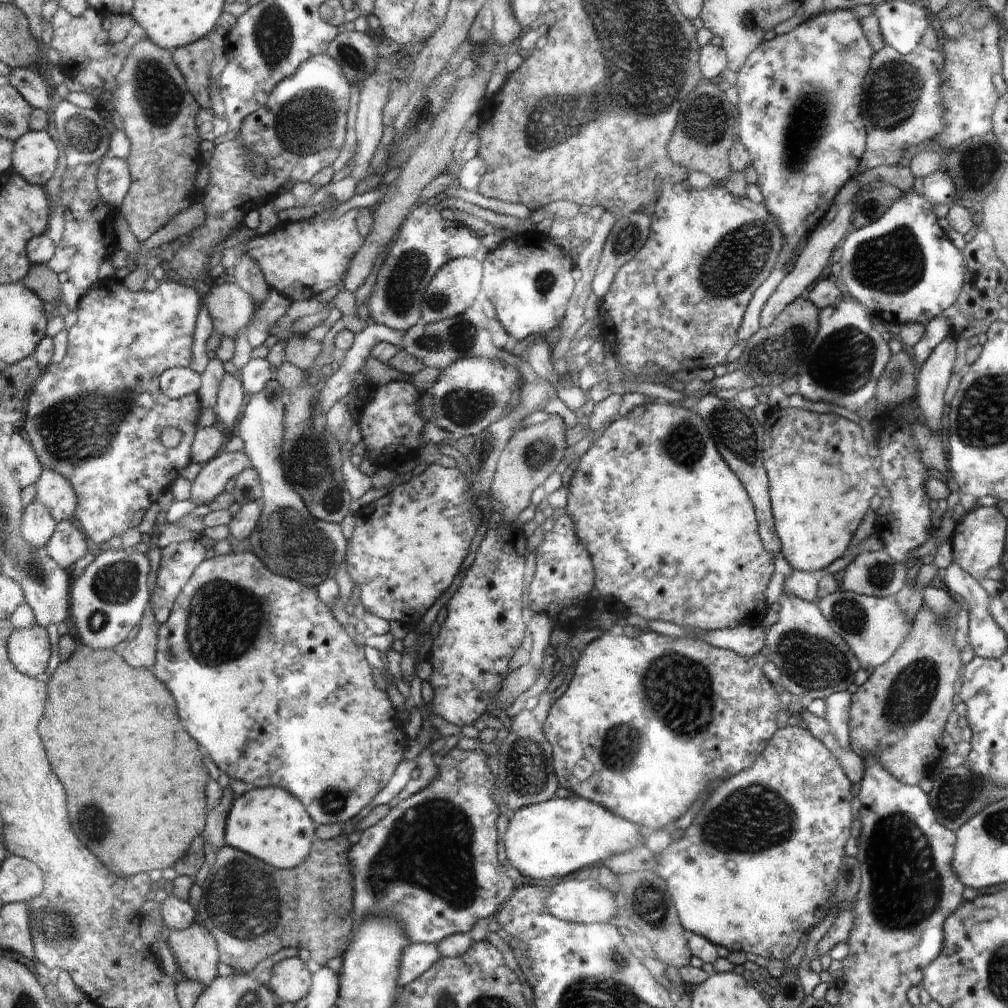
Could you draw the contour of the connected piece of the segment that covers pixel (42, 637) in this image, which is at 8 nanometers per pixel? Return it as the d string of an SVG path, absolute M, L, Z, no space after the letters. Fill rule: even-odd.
M36 622L30 628L16 628L10 644L12 660L16 660L20 672L28 672L34 678L44 676L48 672L50 658L54 656L54 652L50 632L43 624Z

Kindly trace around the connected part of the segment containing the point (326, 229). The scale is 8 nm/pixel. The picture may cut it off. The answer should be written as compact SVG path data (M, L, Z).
M360 208L351 209L336 220L326 220L312 224L309 220L286 221L280 223L267 235L253 238L249 241L249 255L255 258L262 269L265 281L270 288L276 289L292 302L306 301L312 299L316 294L336 286L351 264L350 258L363 248L365 239L359 232L358 220Z

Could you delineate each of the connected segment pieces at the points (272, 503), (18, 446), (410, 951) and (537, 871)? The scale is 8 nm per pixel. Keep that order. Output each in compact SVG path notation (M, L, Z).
M275 378L270 379L260 394L248 396L245 414L239 422L250 466L257 470L263 490L262 514L249 538L250 551L273 573L316 588L324 580L334 578L338 566L345 562L346 540L340 523L314 518L302 497L286 480L281 459L286 396L281 384Z
M20 431L12 434L11 445L7 450L7 463L26 486L36 485L45 469L34 443L20 434Z
M410 943L406 946L400 960L400 972L398 984L406 986L410 981L417 979L423 972L426 972L439 958L435 944Z
M700 794L700 798L688 808L686 814L672 824L670 830L660 829L647 837L642 835L639 825L610 812L603 805L576 795L565 799L554 796L550 800L534 803L514 812L505 835L505 853L510 865L517 868L522 875L529 876L532 880L546 881L576 874L576 870L580 870L582 866L600 866L600 862L608 860L610 856L638 846L647 846L655 854L662 853L672 842L670 834L676 830L686 830L690 826L694 816L702 808L704 798L708 798L706 794Z

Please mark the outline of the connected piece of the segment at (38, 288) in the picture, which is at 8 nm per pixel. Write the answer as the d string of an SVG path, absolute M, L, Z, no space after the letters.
M33 264L30 274L25 278L24 283L34 292L37 292L44 302L51 302L55 305L62 296L62 283L60 276L50 266Z

